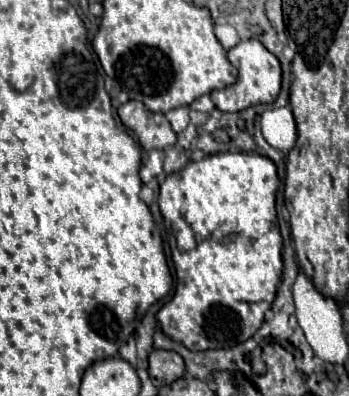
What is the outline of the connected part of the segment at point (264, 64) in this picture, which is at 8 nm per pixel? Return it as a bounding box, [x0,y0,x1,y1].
[210,39,282,111]

